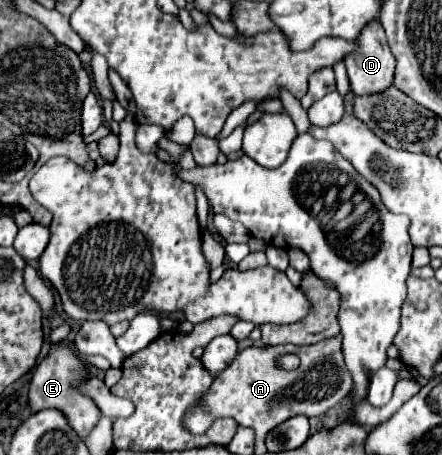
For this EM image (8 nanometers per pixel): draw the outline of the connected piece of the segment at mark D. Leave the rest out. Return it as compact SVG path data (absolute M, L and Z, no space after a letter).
M368 23L368 27L360 33L360 39L356 39L356 45L358 49L344 59L352 91L356 95L382 93L392 85L396 59L388 49L380 23Z

